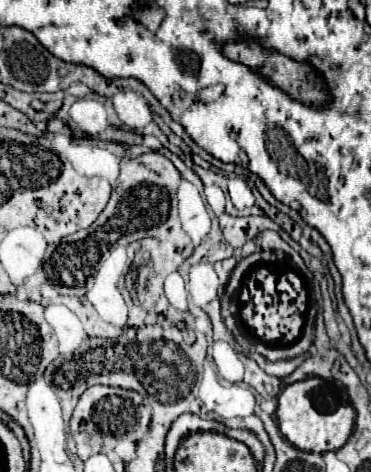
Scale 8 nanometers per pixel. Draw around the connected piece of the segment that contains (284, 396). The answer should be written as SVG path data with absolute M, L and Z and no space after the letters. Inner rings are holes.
M308 377L304 381L296 381L288 385L280 393L276 419L282 435L294 447L298 447L300 451L326 453L340 449L348 441L354 425L354 409L342 397L340 389L332 381L320 377Z

